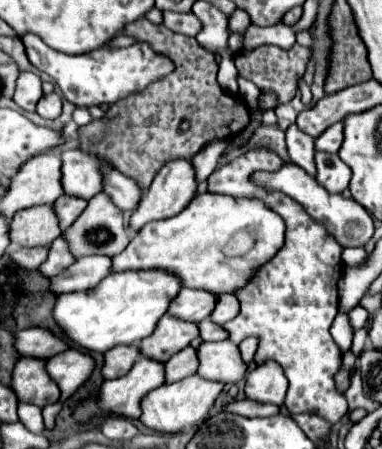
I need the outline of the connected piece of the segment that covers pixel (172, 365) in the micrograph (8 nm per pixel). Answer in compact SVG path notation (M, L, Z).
M186 346L184 350L180 350L178 354L174 354L166 364L166 384L170 382L178 382L190 374L196 372L198 368L198 358L196 358L196 350Z

